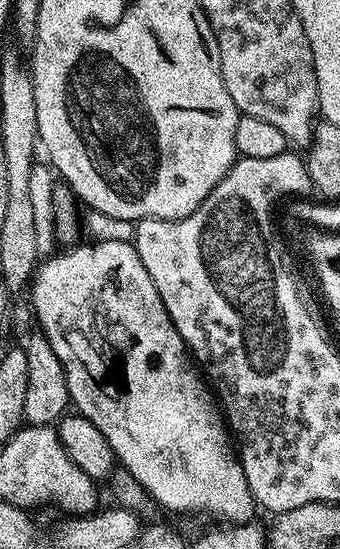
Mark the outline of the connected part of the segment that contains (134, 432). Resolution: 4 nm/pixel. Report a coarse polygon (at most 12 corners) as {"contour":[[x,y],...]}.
{"contour":[[131,241],[29,285],[82,416],[156,506],[257,506]]}

